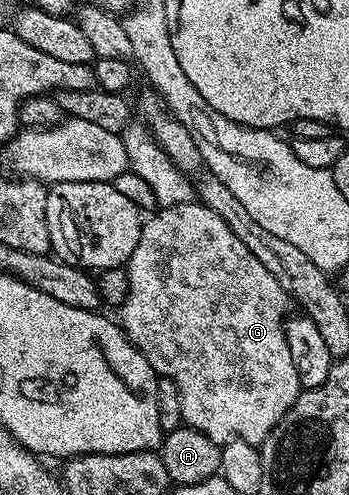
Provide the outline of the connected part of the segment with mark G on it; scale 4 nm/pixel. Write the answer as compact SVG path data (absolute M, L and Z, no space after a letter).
M186 200L182 204L174 204L173 206L165 206L157 209L151 215L152 219L145 221L140 228L140 239L134 248L134 252L128 257L126 269L128 271L128 291L124 297L123 302L118 307L118 325L124 331L125 336L138 348L138 352L142 352L142 356L146 356L146 360L154 367L160 378L169 378L173 384L178 388L178 396L182 400L182 422L183 425L194 428L198 432L202 432L206 436L210 436L210 440L219 442L233 442L235 438L238 440L246 440L251 446L259 447L260 443L266 440L269 432L276 427L278 420L282 420L282 416L294 404L294 400L300 394L302 389L300 381L298 380L298 372L294 369L294 360L290 357L290 348L286 348L286 336L284 335L284 323L289 317L290 299L288 293L282 288L282 284L278 284L278 280L274 275L267 270L266 267L258 260L258 256L254 256L254 252L250 252L250 248L246 248L246 244L242 244L242 240L238 240L238 236L234 236L234 232L230 232L230 228L226 224L226 220L222 220L222 216L218 216L218 212L210 212L210 208L206 208L199 200Z

